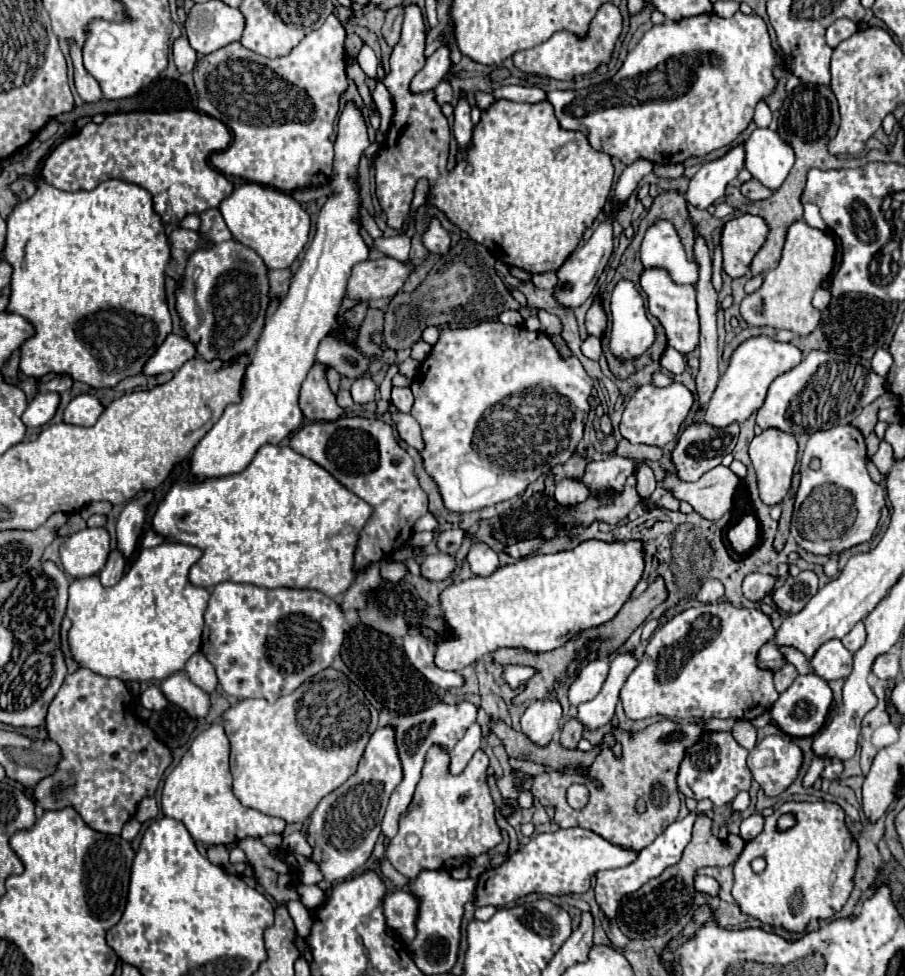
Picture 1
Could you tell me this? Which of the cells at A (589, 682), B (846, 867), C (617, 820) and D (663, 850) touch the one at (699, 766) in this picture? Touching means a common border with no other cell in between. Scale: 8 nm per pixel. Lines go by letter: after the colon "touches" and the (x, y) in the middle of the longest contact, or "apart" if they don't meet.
A: apart
B: apart
C: touches (690, 747)
D: touches (709, 801)

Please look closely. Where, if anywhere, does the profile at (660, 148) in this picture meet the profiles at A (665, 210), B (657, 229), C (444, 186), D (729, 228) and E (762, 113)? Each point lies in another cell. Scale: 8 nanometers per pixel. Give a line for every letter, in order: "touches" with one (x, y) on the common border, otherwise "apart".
A: apart
B: apart
C: touches (575, 130)
D: apart
E: touches (755, 108)

